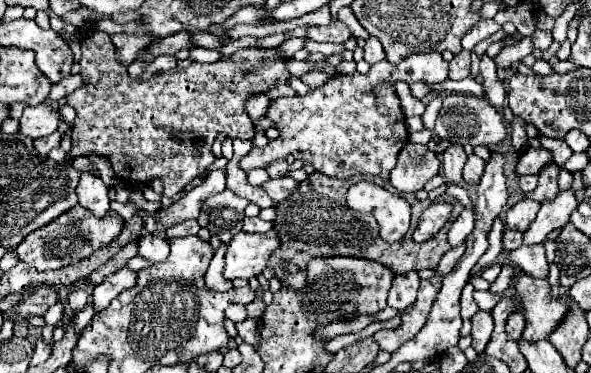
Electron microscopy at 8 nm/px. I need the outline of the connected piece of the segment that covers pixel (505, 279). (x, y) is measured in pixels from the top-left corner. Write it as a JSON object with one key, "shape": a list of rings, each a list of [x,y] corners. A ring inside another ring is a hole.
{"shape":[[[507,264],[507,266],[503,266],[503,270],[501,270],[501,274],[497,276],[497,280],[491,284],[491,288],[489,288],[489,292],[491,294],[501,294],[505,288],[509,288],[509,284],[513,282],[513,276],[515,276],[515,270]]]}

